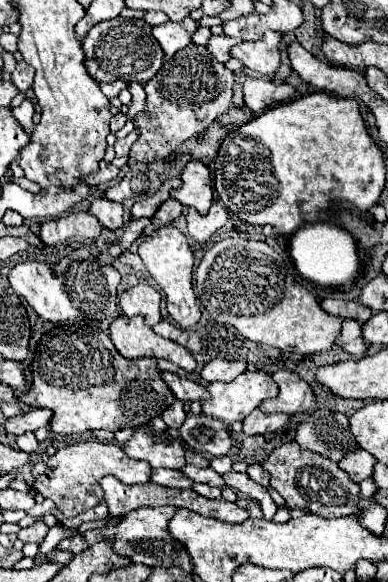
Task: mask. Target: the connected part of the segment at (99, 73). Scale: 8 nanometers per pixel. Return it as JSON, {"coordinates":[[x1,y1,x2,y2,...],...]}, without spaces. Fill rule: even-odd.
{"coordinates":[[113,18,107,22,95,24,83,40,85,68,97,82,141,82,151,80,163,66,163,50,159,42,151,36,151,26,145,20,125,20]]}

